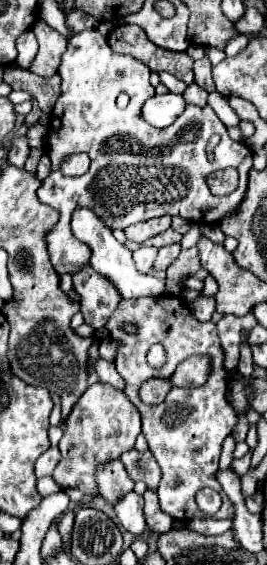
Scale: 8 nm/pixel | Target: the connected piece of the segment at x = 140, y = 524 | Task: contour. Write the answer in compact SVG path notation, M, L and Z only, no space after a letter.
M134 491L132 493L126 493L118 505L114 505L116 509L116 515L122 523L122 527L132 533L132 535L142 535L144 529L146 529L146 521L144 521L144 499L142 495L136 495Z

